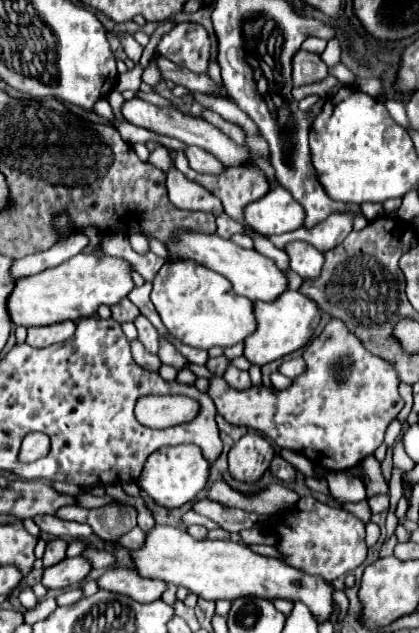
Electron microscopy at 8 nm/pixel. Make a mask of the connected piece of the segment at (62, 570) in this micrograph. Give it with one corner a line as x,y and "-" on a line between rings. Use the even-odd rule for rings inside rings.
66,557
58,565
44,569
42,583
44,583
46,589
66,589
74,583
80,583
84,577
88,577
90,571
92,571
92,565
90,565
88,559

